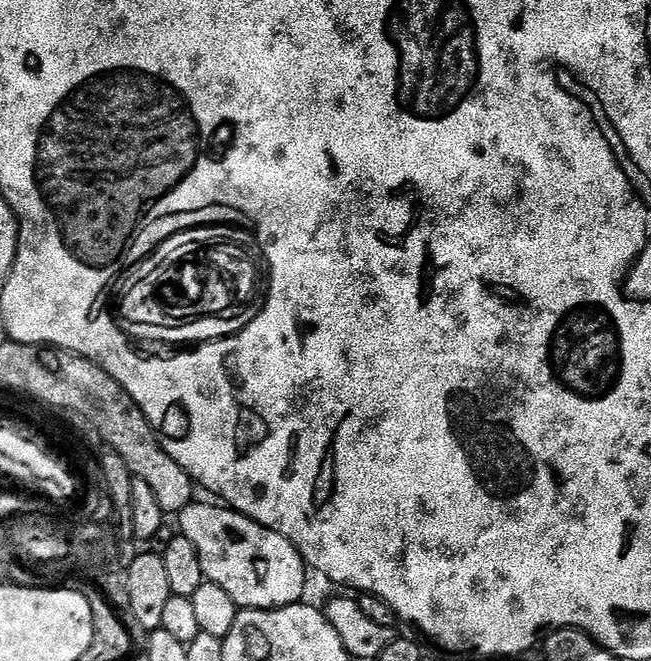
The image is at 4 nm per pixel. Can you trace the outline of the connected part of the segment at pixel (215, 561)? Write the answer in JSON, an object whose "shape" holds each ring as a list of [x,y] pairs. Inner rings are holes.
{"shape":[[[193,502],[178,513],[179,531],[194,542],[194,550],[198,550],[198,558],[202,558],[205,581],[222,586],[244,610],[271,610],[301,603],[305,599],[306,565],[294,545],[286,542],[282,534],[254,522],[249,516],[216,504]]]}

